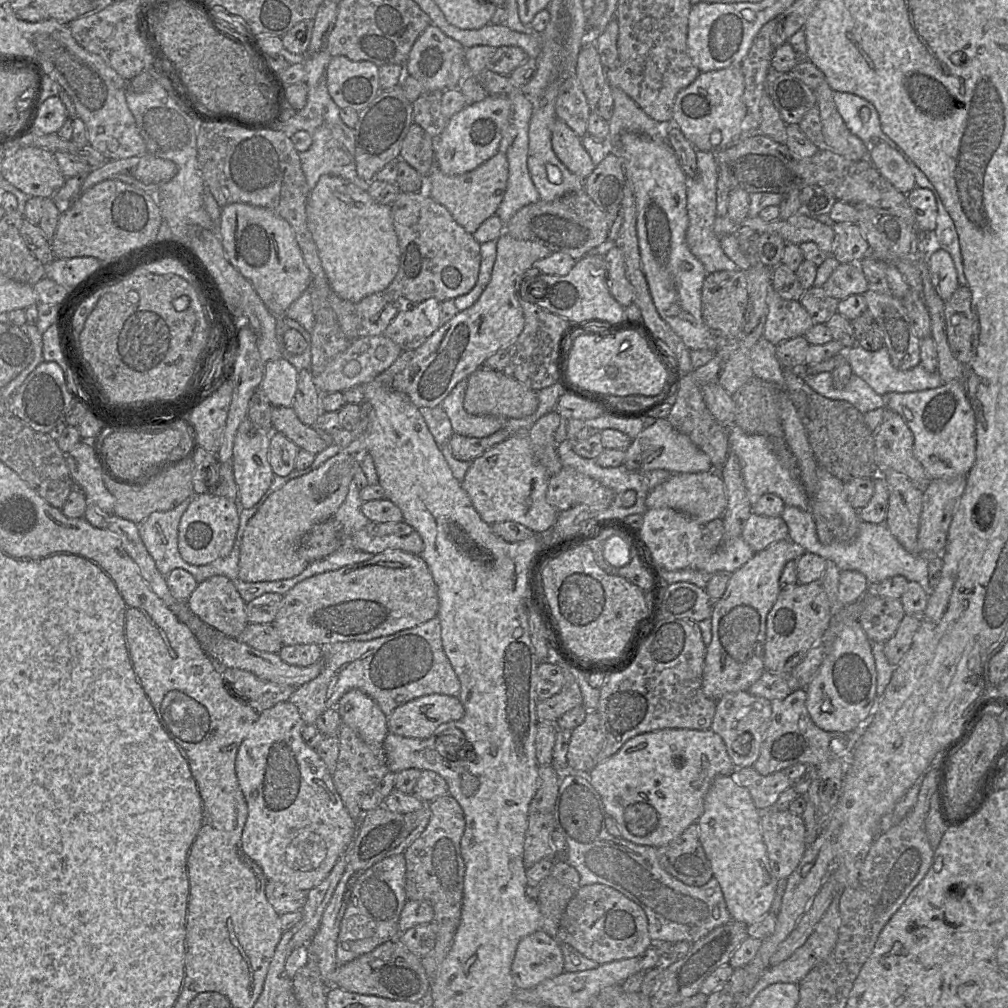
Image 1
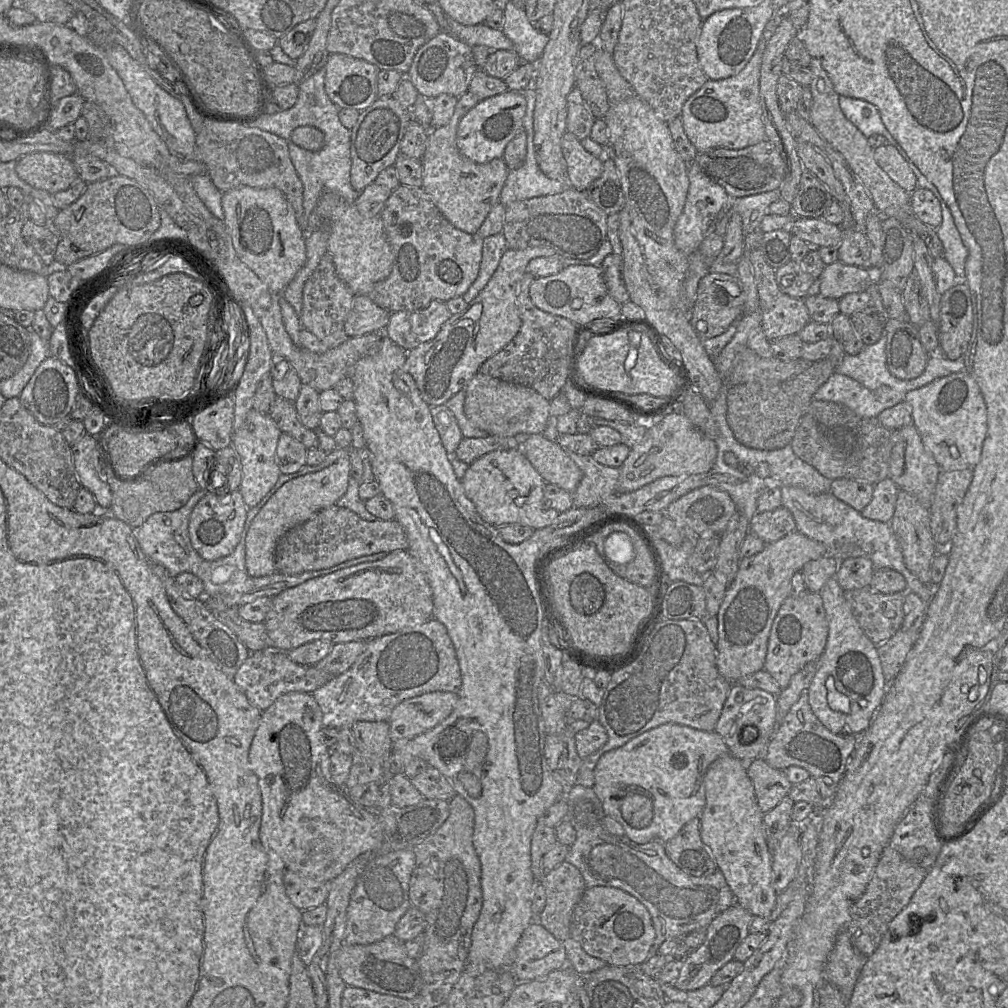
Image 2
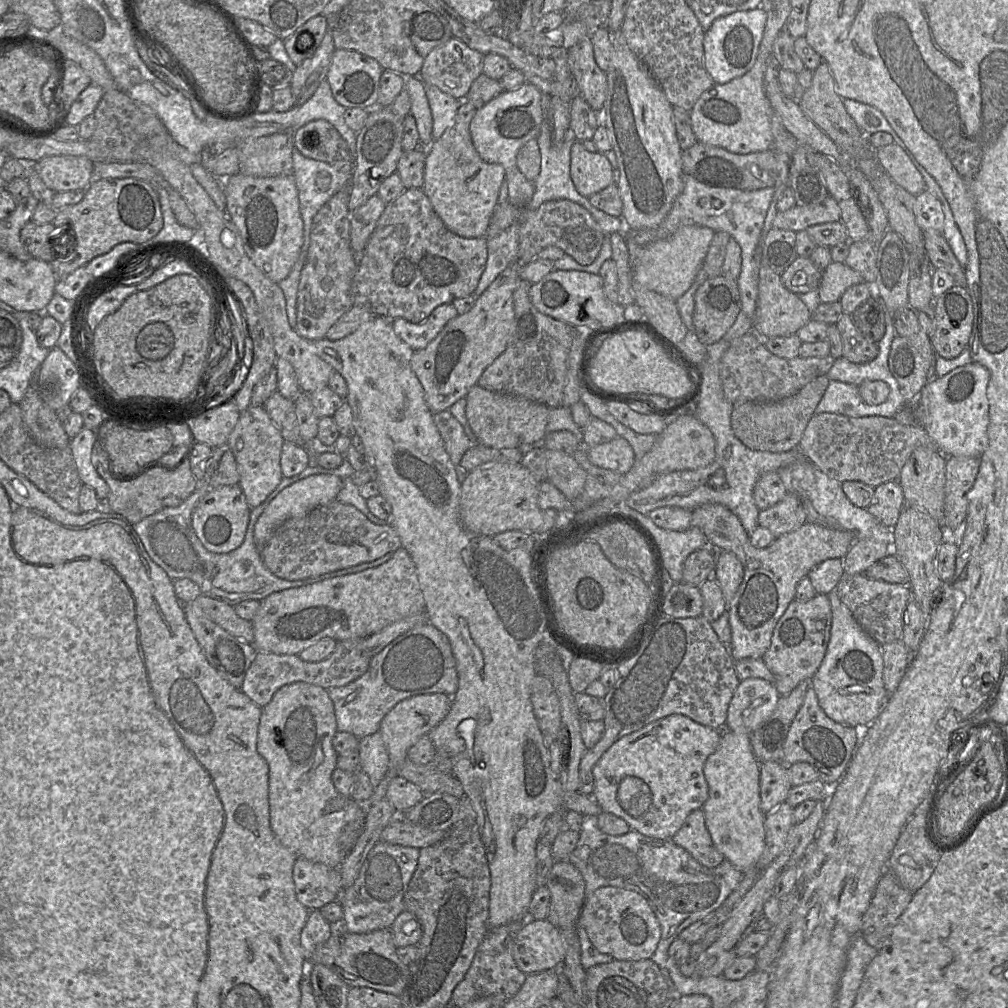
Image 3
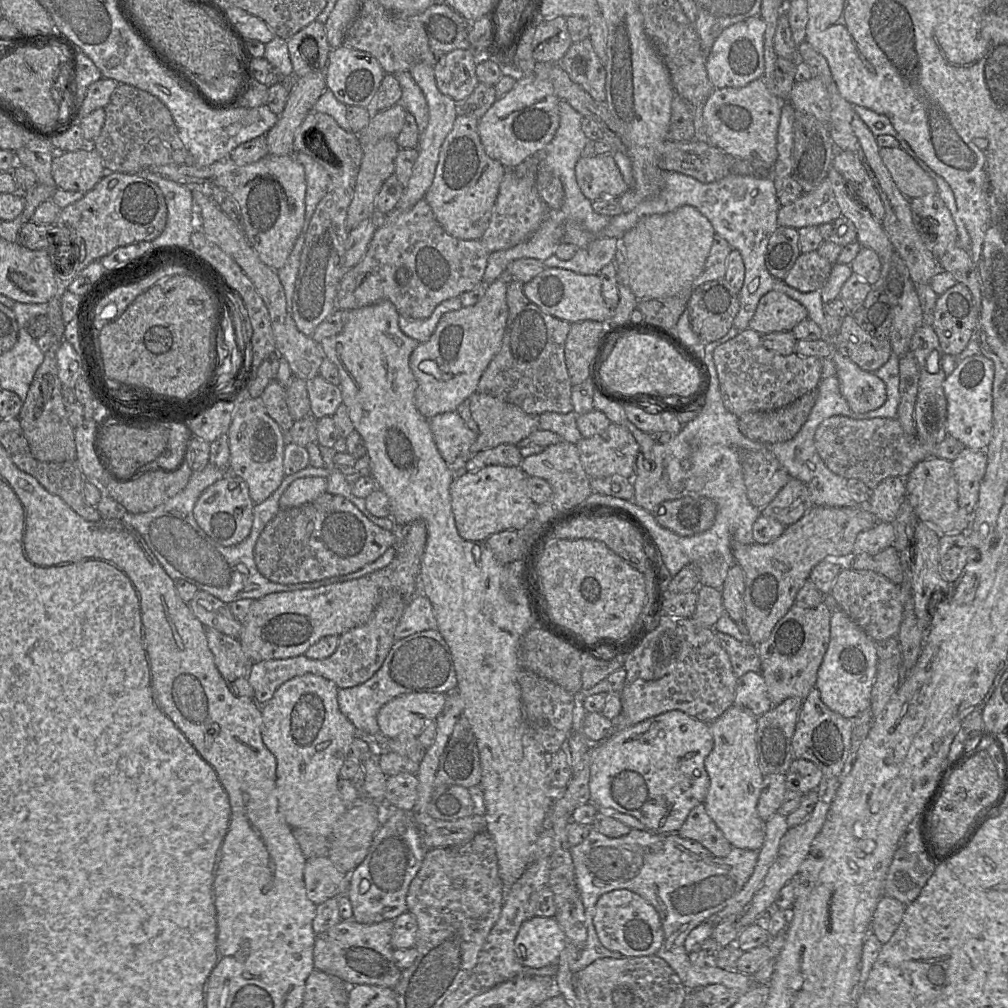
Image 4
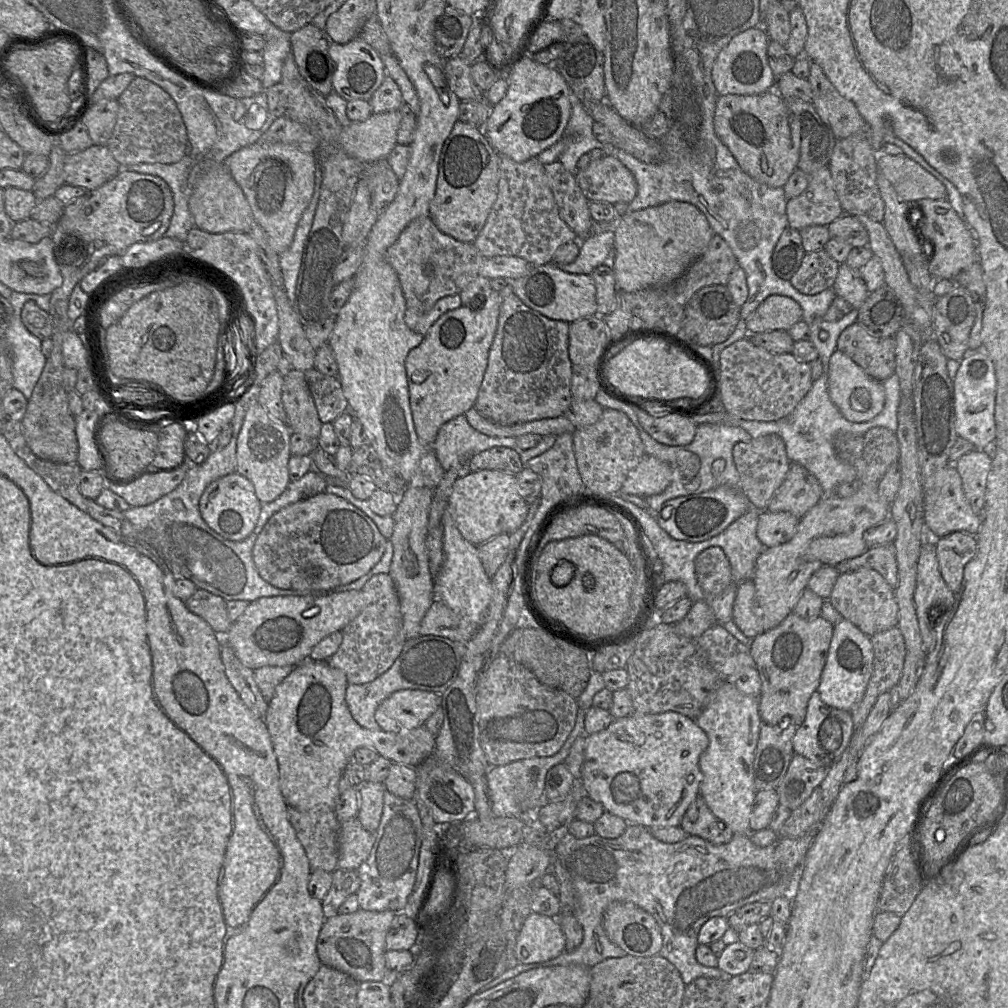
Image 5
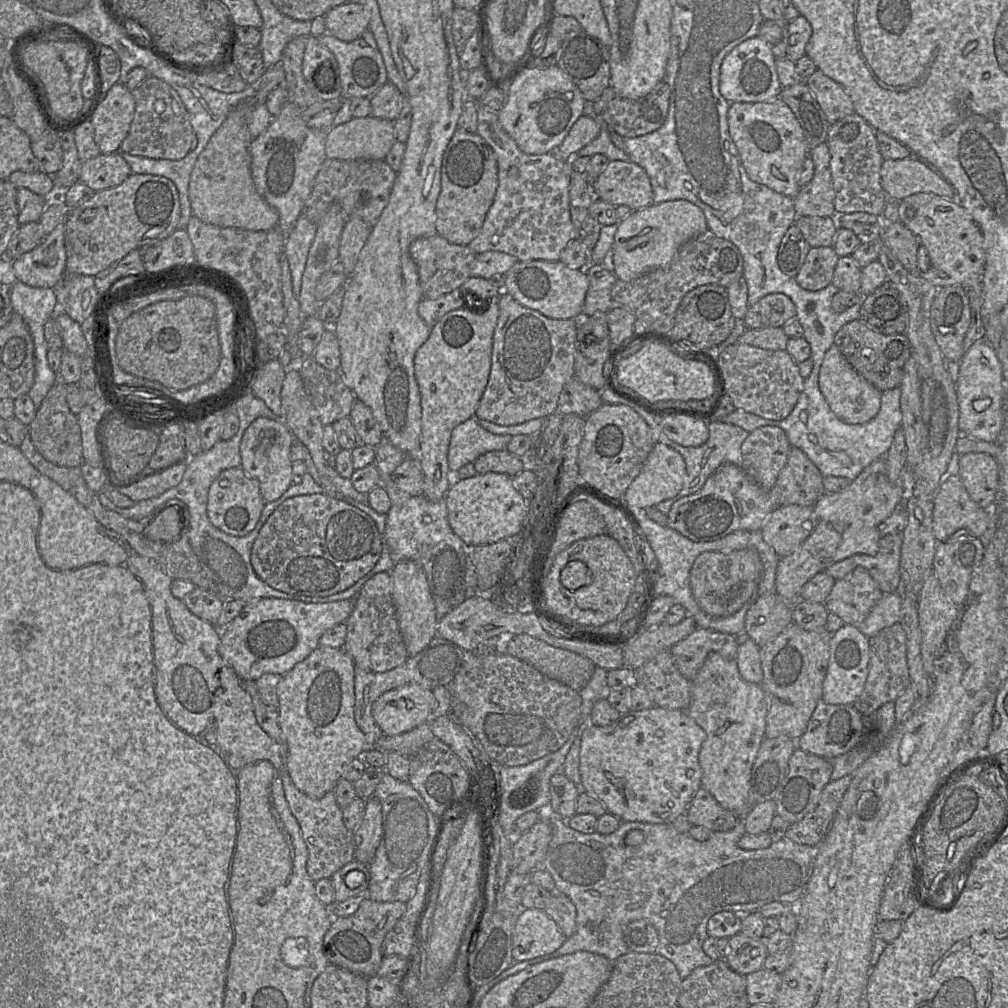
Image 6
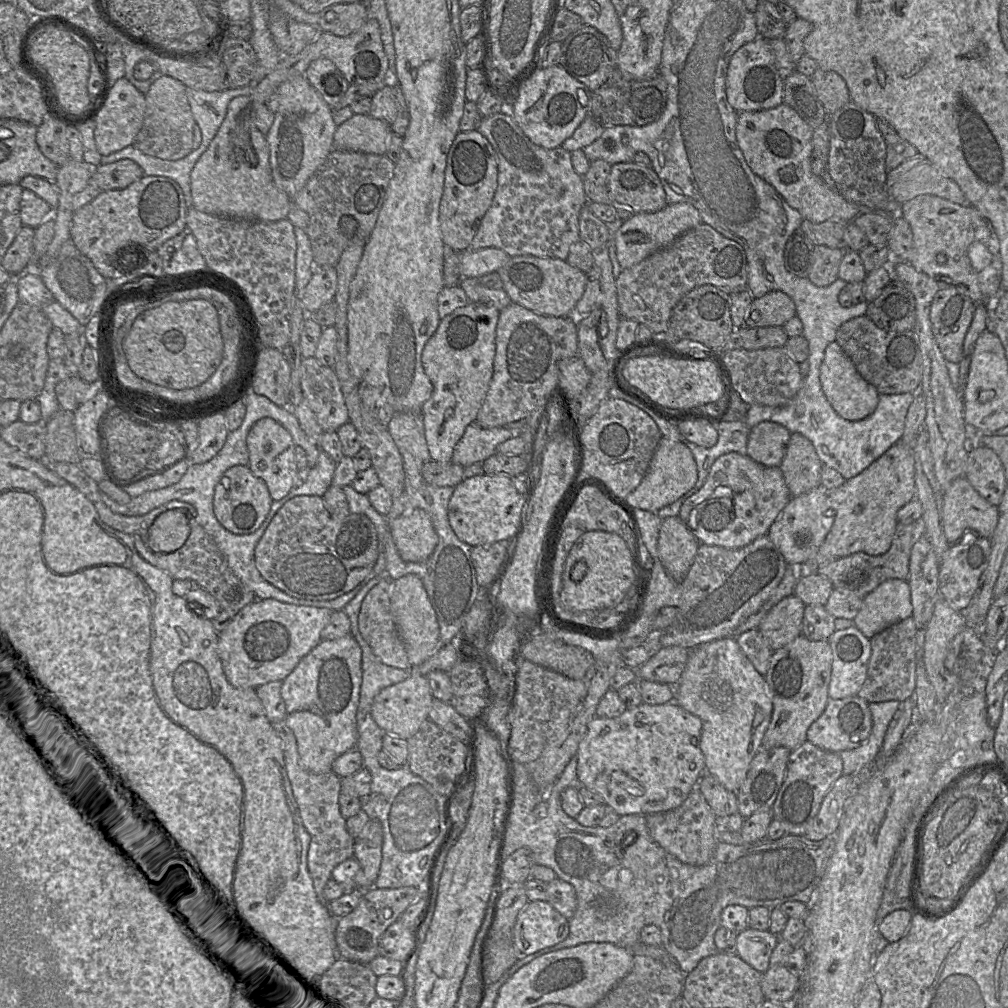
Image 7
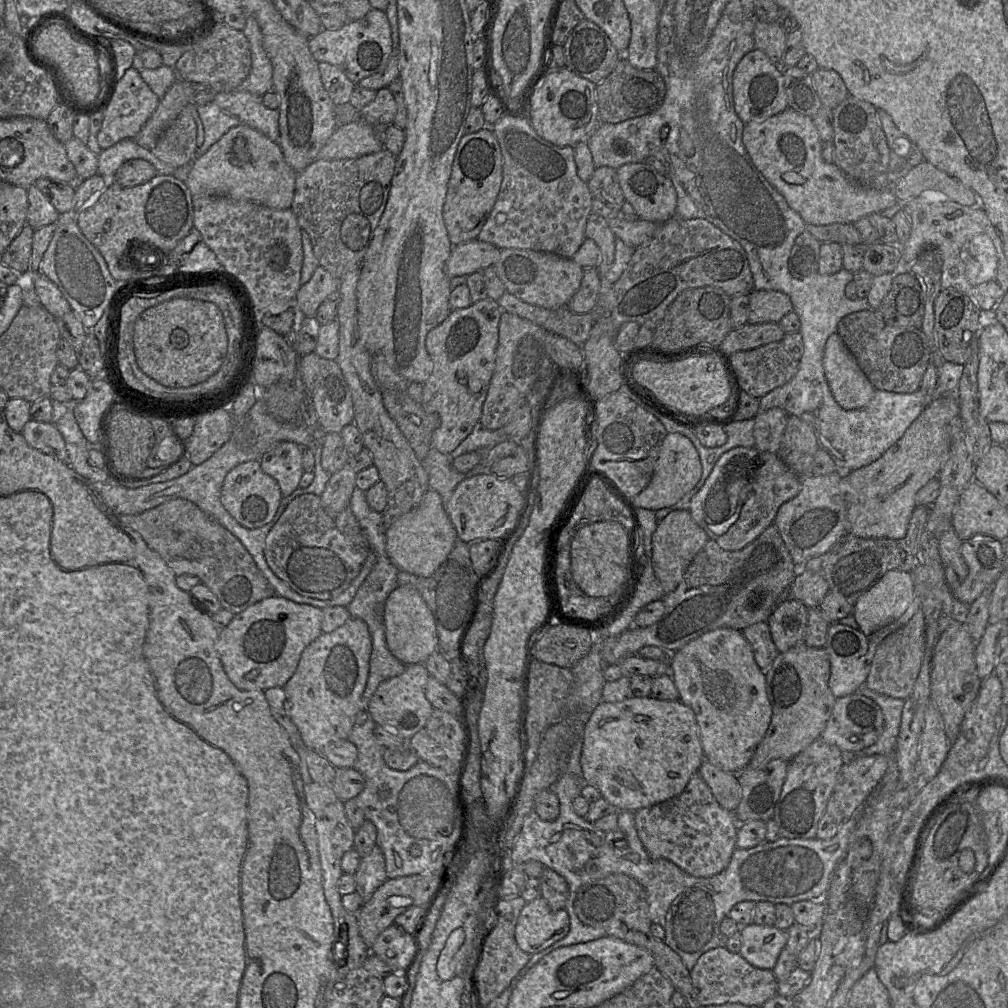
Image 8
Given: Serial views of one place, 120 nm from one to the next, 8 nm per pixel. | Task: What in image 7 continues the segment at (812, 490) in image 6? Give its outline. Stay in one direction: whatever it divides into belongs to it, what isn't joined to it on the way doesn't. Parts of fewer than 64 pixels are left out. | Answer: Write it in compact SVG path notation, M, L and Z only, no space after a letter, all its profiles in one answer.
M791 433L780 465L791 497L819 487L822 466L812 442L800 433Z

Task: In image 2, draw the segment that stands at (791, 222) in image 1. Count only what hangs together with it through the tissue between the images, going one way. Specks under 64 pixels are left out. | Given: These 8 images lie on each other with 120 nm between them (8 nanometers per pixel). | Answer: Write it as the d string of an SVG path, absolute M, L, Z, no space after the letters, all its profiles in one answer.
M795 218L787 231L813 248L838 247L843 235L841 226L828 223L823 219Z

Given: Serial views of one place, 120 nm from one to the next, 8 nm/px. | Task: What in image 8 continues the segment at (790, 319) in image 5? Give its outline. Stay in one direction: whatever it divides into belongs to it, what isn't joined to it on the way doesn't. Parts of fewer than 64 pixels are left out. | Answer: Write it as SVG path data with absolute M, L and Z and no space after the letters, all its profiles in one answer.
M752 290L749 294L747 322L750 324L778 323L793 310L789 297L776 290Z

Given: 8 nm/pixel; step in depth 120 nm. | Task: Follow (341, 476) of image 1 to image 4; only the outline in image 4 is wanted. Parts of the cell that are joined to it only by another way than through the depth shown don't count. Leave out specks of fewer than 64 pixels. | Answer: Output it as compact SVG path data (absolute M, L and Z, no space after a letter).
M304 477L293 481L281 495L280 510L308 503L326 492L327 479L323 477Z

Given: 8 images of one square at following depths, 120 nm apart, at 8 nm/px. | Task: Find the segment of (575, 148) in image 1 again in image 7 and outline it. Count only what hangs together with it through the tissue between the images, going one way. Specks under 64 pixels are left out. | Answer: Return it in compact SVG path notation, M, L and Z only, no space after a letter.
M616 163L611 167L607 187L613 202L629 205L635 213L657 212L668 205L662 183L651 166Z

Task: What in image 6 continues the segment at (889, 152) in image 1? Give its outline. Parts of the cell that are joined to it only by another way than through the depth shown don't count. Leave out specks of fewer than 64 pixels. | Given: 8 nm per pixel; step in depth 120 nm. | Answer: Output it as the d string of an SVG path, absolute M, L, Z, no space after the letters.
M917 158L884 160L880 175L887 197L895 201L920 192L956 199L952 185Z

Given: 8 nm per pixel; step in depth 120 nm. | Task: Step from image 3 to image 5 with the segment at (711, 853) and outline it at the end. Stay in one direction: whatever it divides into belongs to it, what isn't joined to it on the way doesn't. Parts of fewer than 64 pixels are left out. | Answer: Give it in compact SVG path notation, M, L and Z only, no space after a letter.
M701 796L691 803L680 826L688 835L699 836L714 845L726 844L734 836L734 832L711 812Z

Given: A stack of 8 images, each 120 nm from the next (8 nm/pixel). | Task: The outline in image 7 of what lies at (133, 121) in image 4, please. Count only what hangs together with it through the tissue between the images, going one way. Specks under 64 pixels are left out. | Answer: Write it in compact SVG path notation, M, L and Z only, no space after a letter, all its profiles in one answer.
M170 76L158 77L145 94L146 112L143 125L132 146L146 155L164 160L179 160L193 151L193 118L186 86Z

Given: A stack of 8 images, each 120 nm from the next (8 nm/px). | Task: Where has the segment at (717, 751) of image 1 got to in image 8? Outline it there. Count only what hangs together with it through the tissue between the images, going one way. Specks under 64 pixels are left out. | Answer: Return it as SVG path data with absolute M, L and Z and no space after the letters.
M679 699L601 701L589 716L582 739L584 784L596 787L618 810L636 812L679 795L704 761L694 711Z

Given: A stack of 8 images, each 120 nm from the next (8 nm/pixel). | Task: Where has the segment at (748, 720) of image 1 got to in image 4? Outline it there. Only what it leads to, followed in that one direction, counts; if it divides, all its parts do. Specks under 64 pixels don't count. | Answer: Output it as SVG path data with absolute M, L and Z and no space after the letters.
M750 671L737 678L733 705L749 710L757 718L773 707L761 673Z

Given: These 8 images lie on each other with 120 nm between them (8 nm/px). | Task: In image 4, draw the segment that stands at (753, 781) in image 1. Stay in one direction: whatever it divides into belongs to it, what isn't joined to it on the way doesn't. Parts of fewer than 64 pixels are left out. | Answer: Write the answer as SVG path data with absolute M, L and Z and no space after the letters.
M769 774L763 777L757 813L764 822L777 813L786 792L786 776L784 774Z

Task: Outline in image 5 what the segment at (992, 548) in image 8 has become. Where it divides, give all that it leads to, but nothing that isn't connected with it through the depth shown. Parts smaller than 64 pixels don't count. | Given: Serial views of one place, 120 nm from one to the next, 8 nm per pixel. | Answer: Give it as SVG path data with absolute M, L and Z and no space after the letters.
M955 532L933 540L941 575L948 588L957 593L962 585L965 566L977 554L976 537Z

